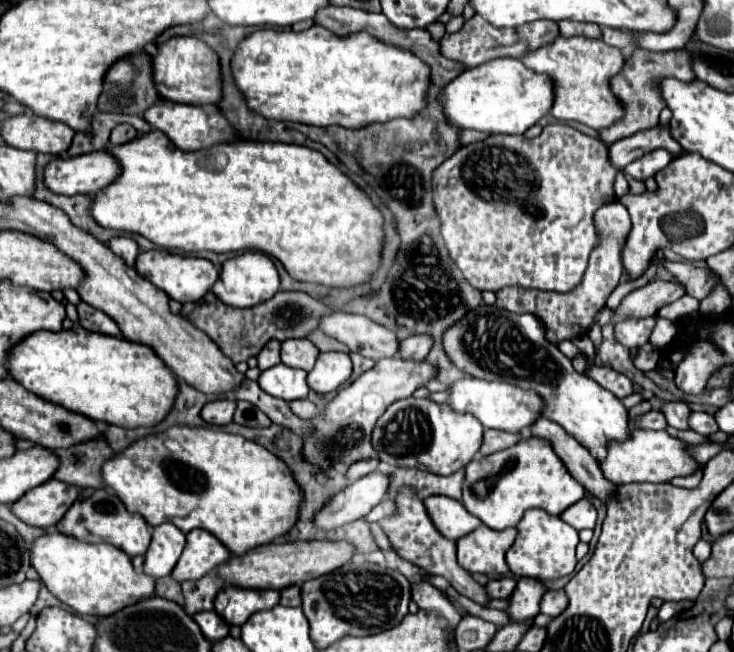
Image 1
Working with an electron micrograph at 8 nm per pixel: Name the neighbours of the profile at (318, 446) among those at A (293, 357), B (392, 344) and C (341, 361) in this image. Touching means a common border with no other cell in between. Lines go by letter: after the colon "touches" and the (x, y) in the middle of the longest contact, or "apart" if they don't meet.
A: apart
B: touches (391, 356)
C: touches (342, 386)

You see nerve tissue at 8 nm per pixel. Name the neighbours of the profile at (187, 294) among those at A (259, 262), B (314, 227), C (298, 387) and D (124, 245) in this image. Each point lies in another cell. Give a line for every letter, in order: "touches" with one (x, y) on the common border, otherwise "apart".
A: touches (216, 280)
B: touches (170, 250)
C: apart
D: touches (135, 259)

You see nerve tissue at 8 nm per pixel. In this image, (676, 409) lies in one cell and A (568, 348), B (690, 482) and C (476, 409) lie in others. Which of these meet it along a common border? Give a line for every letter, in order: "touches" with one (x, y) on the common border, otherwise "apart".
A: apart
B: apart
C: apart

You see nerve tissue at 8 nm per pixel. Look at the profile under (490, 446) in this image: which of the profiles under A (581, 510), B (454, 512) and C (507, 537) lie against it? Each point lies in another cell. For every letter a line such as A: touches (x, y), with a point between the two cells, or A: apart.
A: apart
B: apart
C: apart

